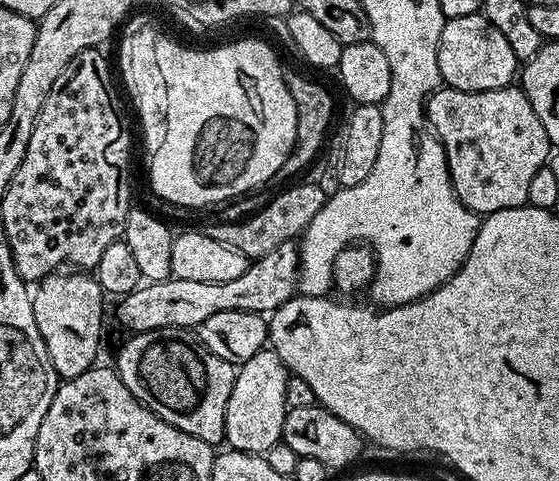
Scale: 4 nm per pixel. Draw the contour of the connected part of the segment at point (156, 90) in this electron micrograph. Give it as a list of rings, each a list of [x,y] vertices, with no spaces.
[[[127,26],[123,27],[124,35],[122,35],[123,30],[119,35],[121,38],[118,74],[122,79],[123,89],[126,94],[126,89],[128,89],[128,94],[132,97],[132,106],[136,109],[137,116],[140,117],[140,126],[144,129],[145,153],[151,154],[163,147],[169,113],[167,78],[164,78],[163,71],[160,70],[159,57],[156,53],[160,36],[152,26]]]

